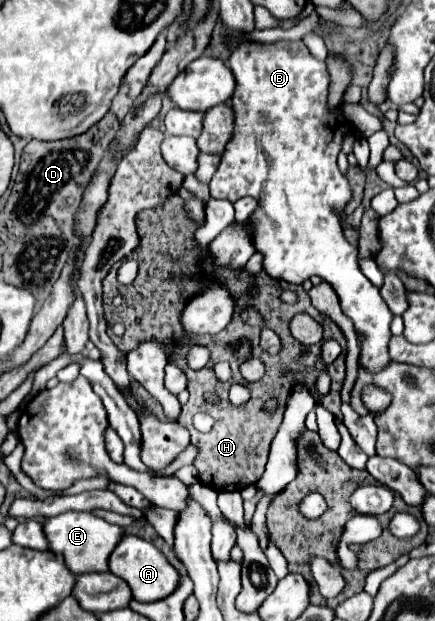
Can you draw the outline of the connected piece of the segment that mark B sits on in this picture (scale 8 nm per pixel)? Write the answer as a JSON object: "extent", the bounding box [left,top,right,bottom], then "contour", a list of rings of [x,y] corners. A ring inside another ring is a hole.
{"extent":[210,40,394,370],"contour":[[[278,40],[274,44],[244,42],[234,48],[228,64],[236,76],[236,92],[232,96],[234,136],[226,144],[222,162],[210,182],[212,198],[256,198],[258,208],[248,218],[246,228],[250,230],[256,252],[264,256],[264,272],[274,280],[290,284],[302,284],[312,276],[320,276],[328,282],[340,298],[342,312],[352,318],[358,332],[366,334],[366,340],[360,344],[360,362],[370,370],[384,368],[390,360],[386,342],[392,336],[390,322],[394,314],[382,300],[380,290],[360,272],[358,248],[352,246],[342,232],[340,212],[344,212],[352,200],[352,190],[338,168],[337,158],[344,138],[354,132],[354,126],[346,122],[342,108],[330,110],[328,106],[330,74],[326,62],[314,58],[302,40]]]}

